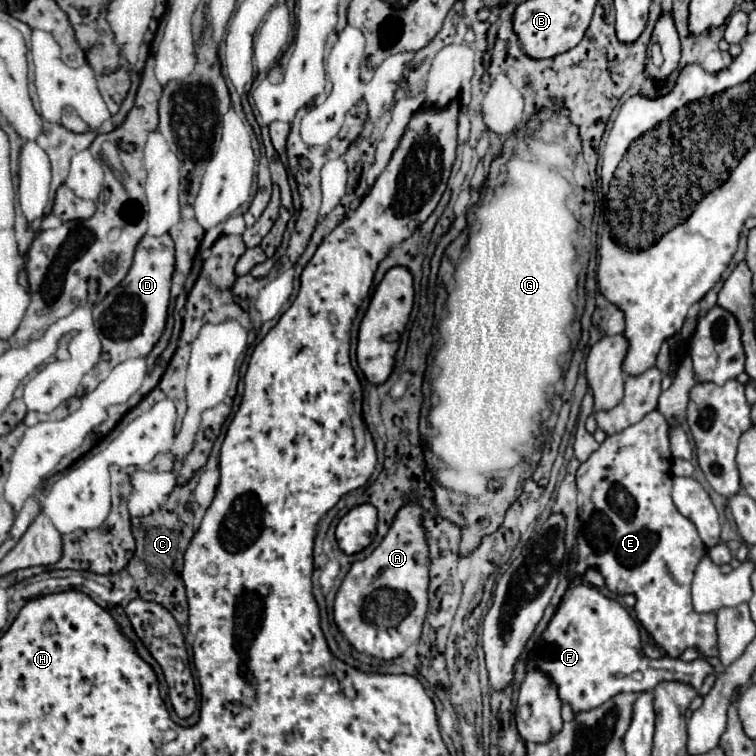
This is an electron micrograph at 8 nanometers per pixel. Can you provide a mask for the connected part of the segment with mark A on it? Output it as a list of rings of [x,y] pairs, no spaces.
[[[410,501],[398,511],[388,535],[374,553],[352,563],[336,593],[334,623],[358,653],[388,661],[400,657],[420,639],[428,609],[428,563],[422,509],[416,501]]]

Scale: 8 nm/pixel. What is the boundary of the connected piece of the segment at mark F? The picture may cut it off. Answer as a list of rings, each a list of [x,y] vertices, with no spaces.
[[[576,585],[566,591],[550,623],[528,653],[526,669],[540,669],[548,675],[558,689],[560,701],[568,703],[574,713],[596,709],[622,691],[650,691],[660,681],[682,681],[700,689],[702,681],[714,673],[706,659],[684,663],[672,657],[646,657],[636,620],[618,601],[604,597],[592,585]]]

